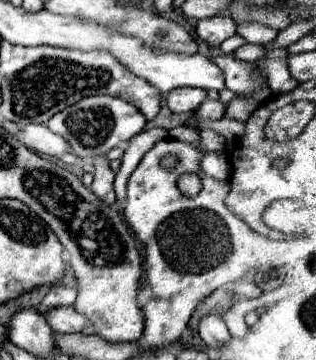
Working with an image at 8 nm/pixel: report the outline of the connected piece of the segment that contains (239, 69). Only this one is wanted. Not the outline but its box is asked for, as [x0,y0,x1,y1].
[213,55,257,93]

